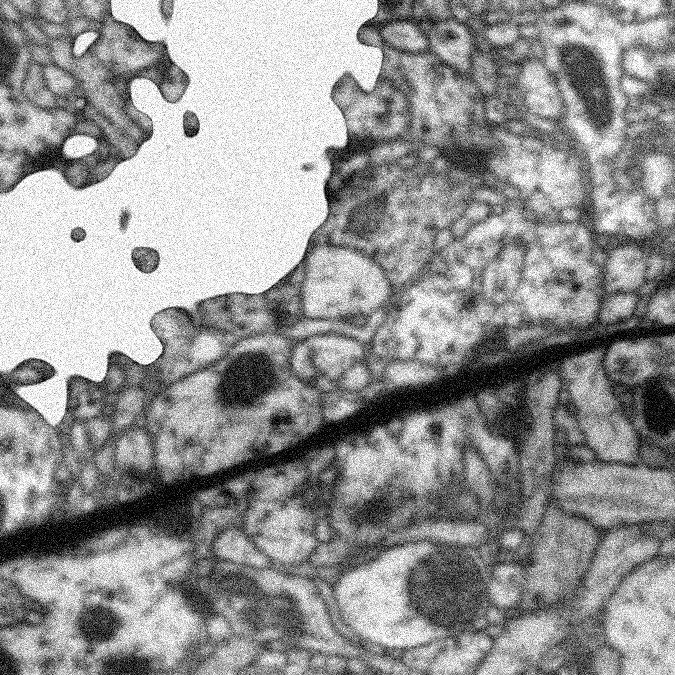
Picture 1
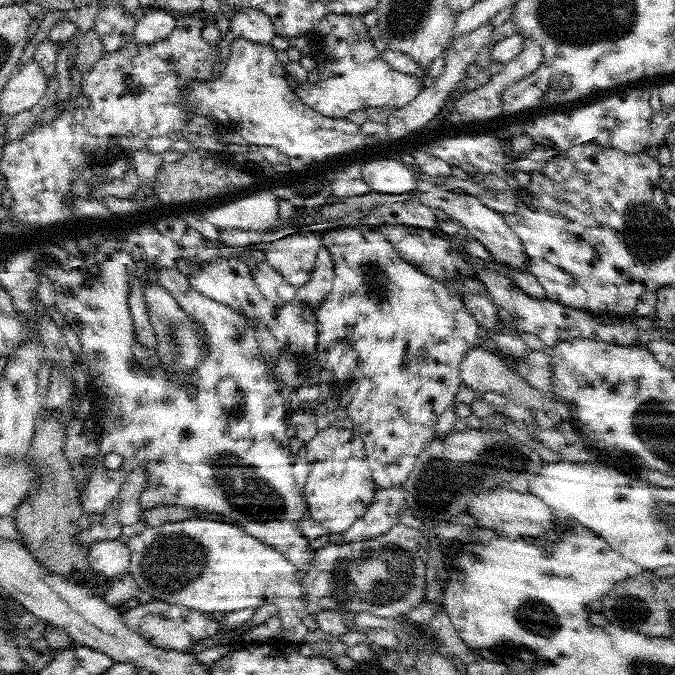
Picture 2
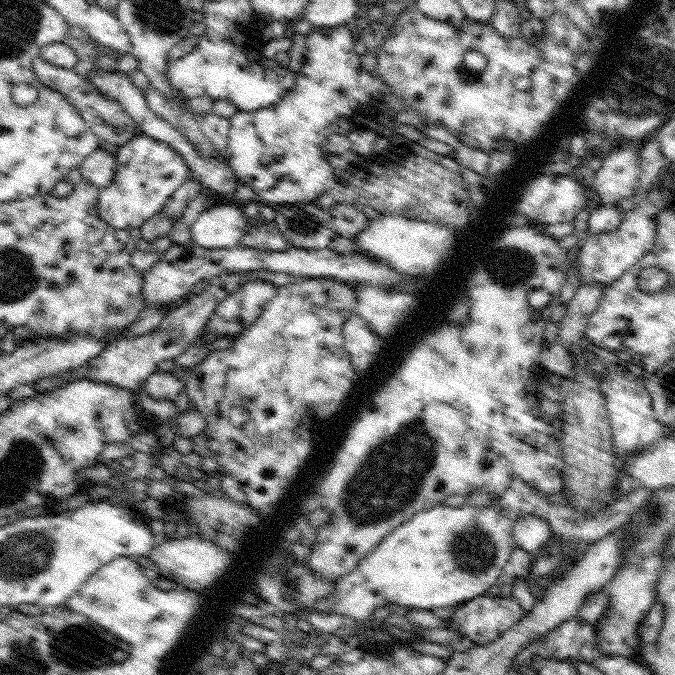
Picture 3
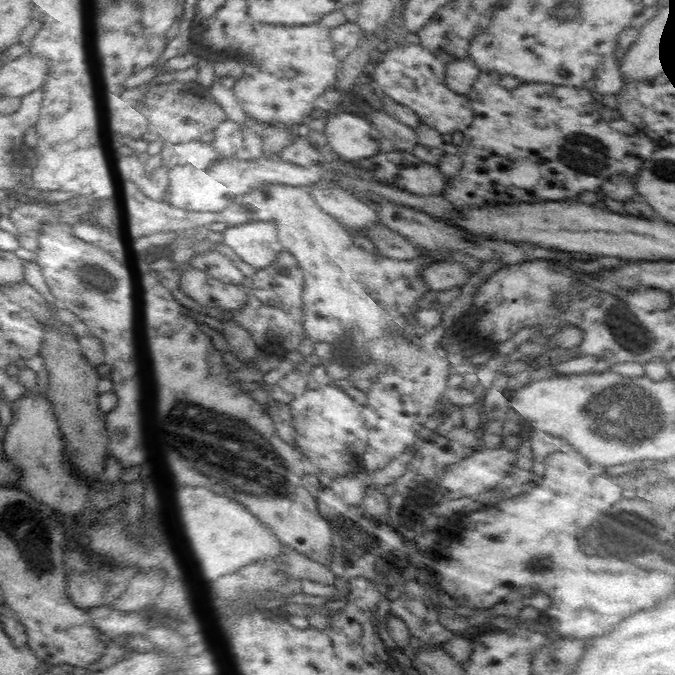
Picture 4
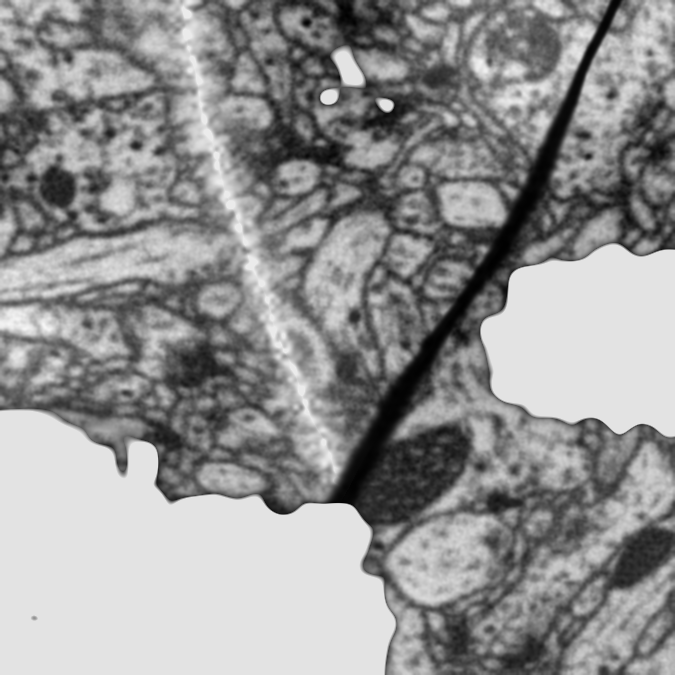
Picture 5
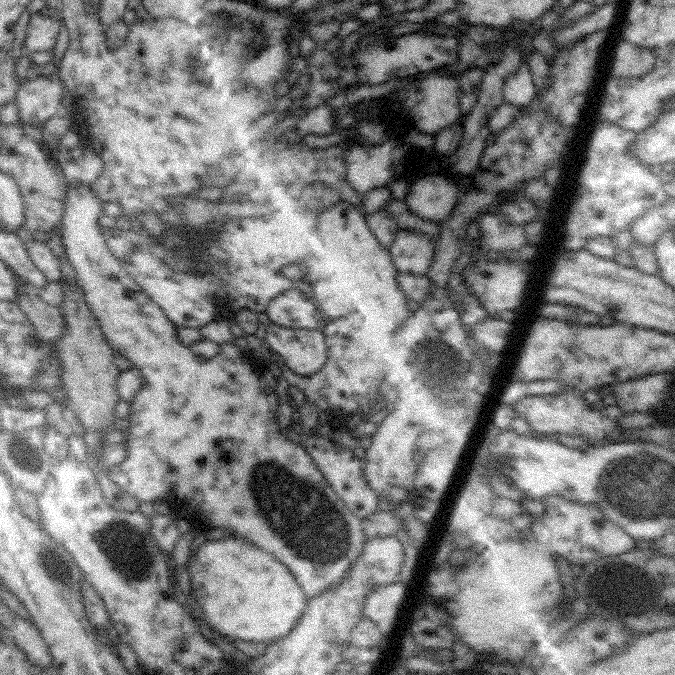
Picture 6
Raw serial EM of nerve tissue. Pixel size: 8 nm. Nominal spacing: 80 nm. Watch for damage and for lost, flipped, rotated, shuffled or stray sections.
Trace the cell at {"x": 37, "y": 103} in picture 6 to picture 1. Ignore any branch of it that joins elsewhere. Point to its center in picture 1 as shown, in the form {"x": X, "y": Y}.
{"x": 535, "y": 85}

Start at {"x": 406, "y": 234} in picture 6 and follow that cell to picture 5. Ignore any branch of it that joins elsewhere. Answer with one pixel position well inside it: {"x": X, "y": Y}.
{"x": 305, "y": 236}

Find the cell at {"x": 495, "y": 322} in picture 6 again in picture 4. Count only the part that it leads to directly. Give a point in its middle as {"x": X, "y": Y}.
{"x": 443, "y": 276}

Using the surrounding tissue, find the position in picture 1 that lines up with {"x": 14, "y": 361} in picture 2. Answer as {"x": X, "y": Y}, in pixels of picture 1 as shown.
{"x": 601, "y": 391}

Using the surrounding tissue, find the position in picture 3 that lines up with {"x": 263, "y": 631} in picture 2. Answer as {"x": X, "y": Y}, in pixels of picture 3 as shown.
{"x": 391, "y": 631}

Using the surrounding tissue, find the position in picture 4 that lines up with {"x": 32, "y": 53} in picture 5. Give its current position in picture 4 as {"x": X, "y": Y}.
{"x": 587, "y": 30}

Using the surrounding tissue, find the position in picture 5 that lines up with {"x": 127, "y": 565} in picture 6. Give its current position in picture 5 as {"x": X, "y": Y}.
{"x": 571, "y": 544}

